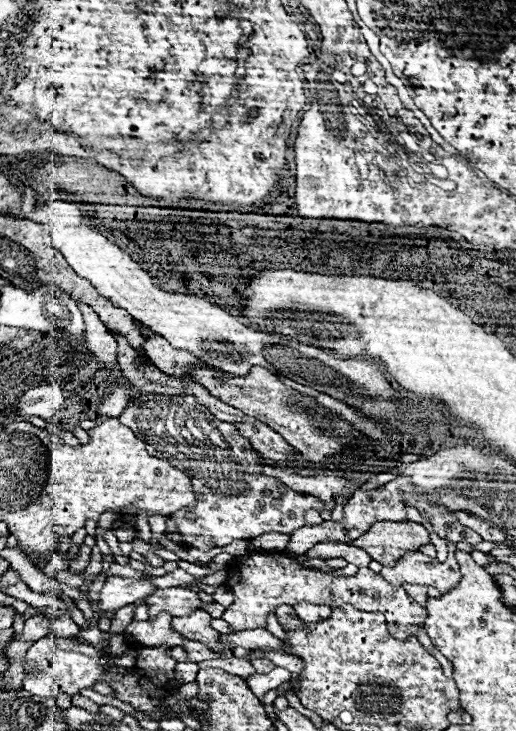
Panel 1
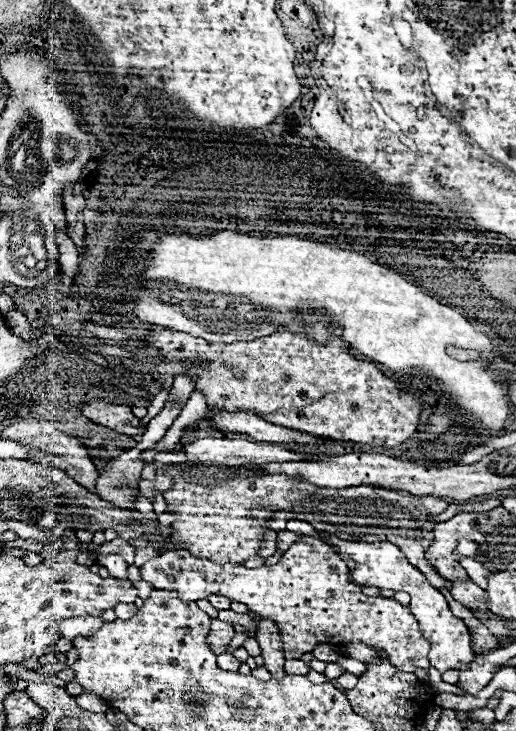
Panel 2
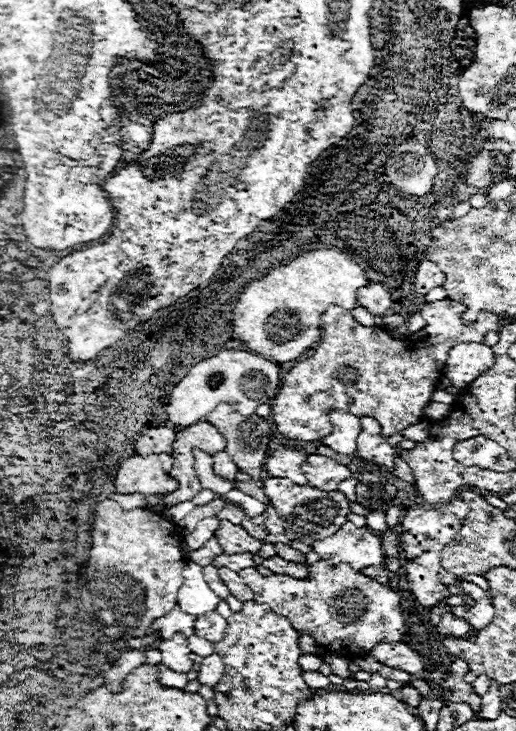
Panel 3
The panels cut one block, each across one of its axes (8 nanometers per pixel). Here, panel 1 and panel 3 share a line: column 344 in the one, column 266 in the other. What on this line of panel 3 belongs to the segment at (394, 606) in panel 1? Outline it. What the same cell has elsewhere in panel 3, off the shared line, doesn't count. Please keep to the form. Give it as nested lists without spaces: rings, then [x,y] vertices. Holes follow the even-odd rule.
[[[320,560],[308,566],[308,570],[310,570],[310,580],[296,580],[284,574],[262,576],[256,568],[244,568],[238,574],[240,574],[240,580],[250,590],[254,590],[256,602],[272,606],[272,610],[276,610],[278,614],[284,614],[300,634],[312,636],[320,646],[326,646],[332,652],[364,654],[364,652],[370,652],[380,642],[390,642],[390,644],[402,642],[406,634],[406,624],[400,610],[400,596],[394,590],[352,570],[350,566],[328,566],[326,562]]]

